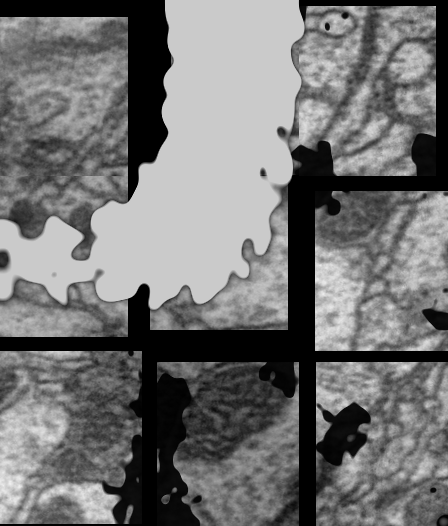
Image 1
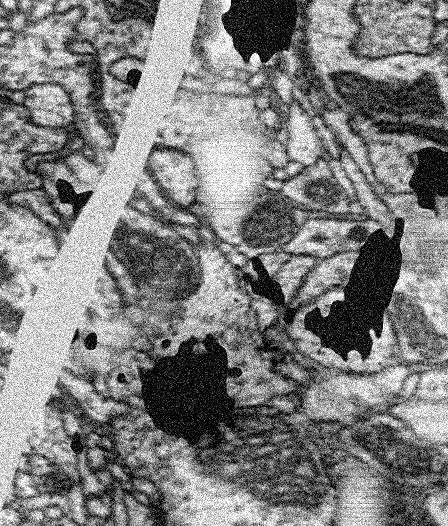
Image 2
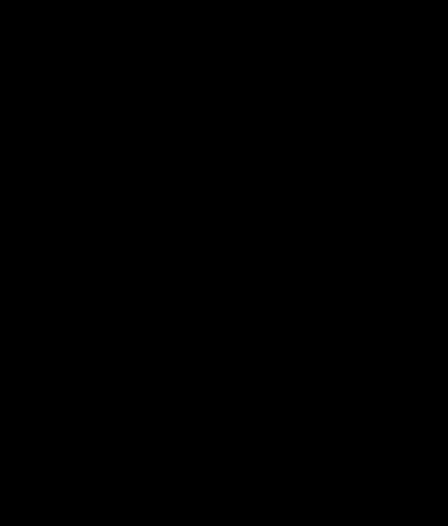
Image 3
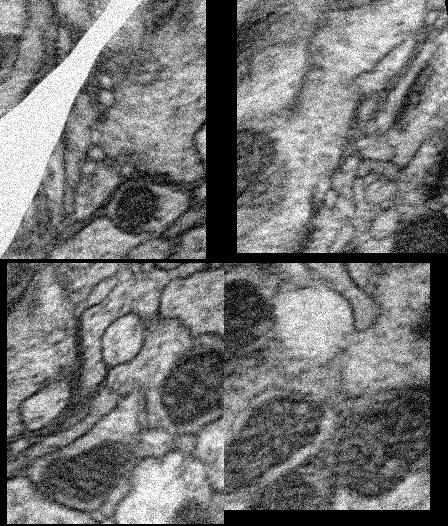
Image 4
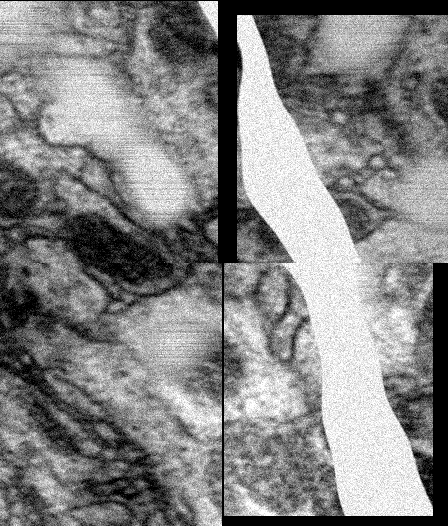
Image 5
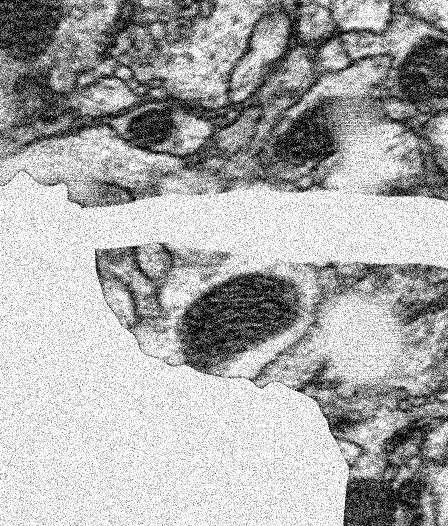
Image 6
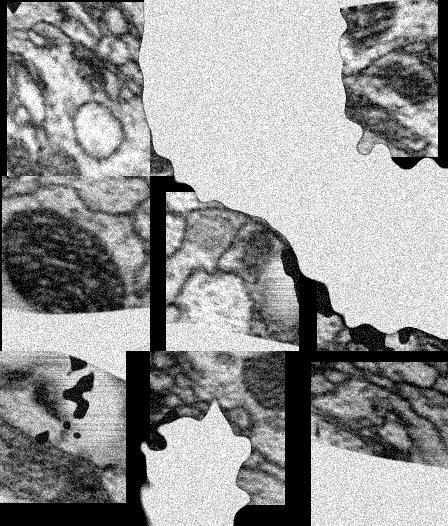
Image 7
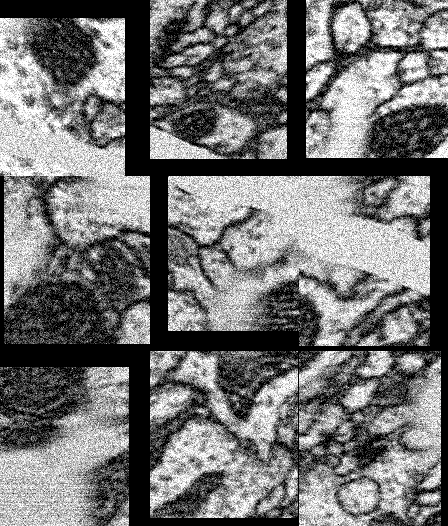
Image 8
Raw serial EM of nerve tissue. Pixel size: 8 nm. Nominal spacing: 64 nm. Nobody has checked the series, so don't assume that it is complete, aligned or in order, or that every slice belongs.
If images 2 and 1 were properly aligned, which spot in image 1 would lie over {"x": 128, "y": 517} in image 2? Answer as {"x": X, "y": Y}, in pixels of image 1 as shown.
{"x": 362, "y": 466}

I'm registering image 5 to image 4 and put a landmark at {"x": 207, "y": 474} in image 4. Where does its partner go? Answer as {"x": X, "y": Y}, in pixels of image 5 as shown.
{"x": 2, "y": 264}

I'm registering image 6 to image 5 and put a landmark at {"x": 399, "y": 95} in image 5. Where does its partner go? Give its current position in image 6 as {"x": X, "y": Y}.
{"x": 106, "y": 4}

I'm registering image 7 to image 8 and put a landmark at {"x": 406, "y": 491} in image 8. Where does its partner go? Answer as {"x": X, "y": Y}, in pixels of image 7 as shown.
{"x": 50, "y": 110}

